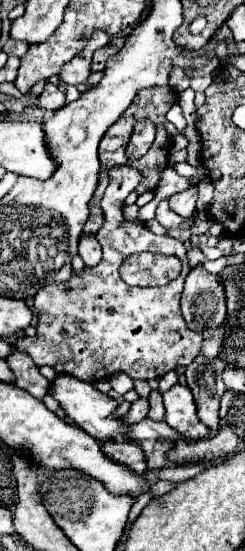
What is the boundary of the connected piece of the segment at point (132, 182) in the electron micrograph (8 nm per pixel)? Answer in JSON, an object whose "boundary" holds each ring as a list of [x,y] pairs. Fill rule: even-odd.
{"boundary":[[[116,166],[108,172],[108,176],[110,176],[110,186],[106,188],[104,198],[102,198],[102,210],[104,210],[106,222],[96,234],[96,240],[100,242],[102,252],[104,252],[102,262],[92,268],[86,266],[80,274],[74,274],[64,284],[48,284],[38,290],[34,296],[34,310],[38,314],[36,336],[20,338],[16,342],[16,348],[20,348],[22,352],[28,352],[36,366],[50,366],[58,374],[72,374],[86,382],[98,382],[118,372],[124,372],[134,380],[156,380],[156,378],[162,378],[166,372],[174,370],[176,366],[188,366],[198,354],[206,354],[208,358],[218,356],[222,350],[222,342],[224,342],[222,328],[218,328],[218,332],[214,330],[214,334],[212,330],[206,330],[206,334],[190,332],[180,312],[180,294],[182,294],[184,278],[190,268],[184,244],[176,238],[156,236],[144,224],[132,224],[124,220],[122,216],[122,202],[140,184],[142,174],[130,166]],[[136,252],[172,254],[182,260],[182,272],[176,280],[172,280],[168,286],[162,286],[162,288],[126,286],[124,280],[118,276],[118,268],[130,254],[136,254]]]}

